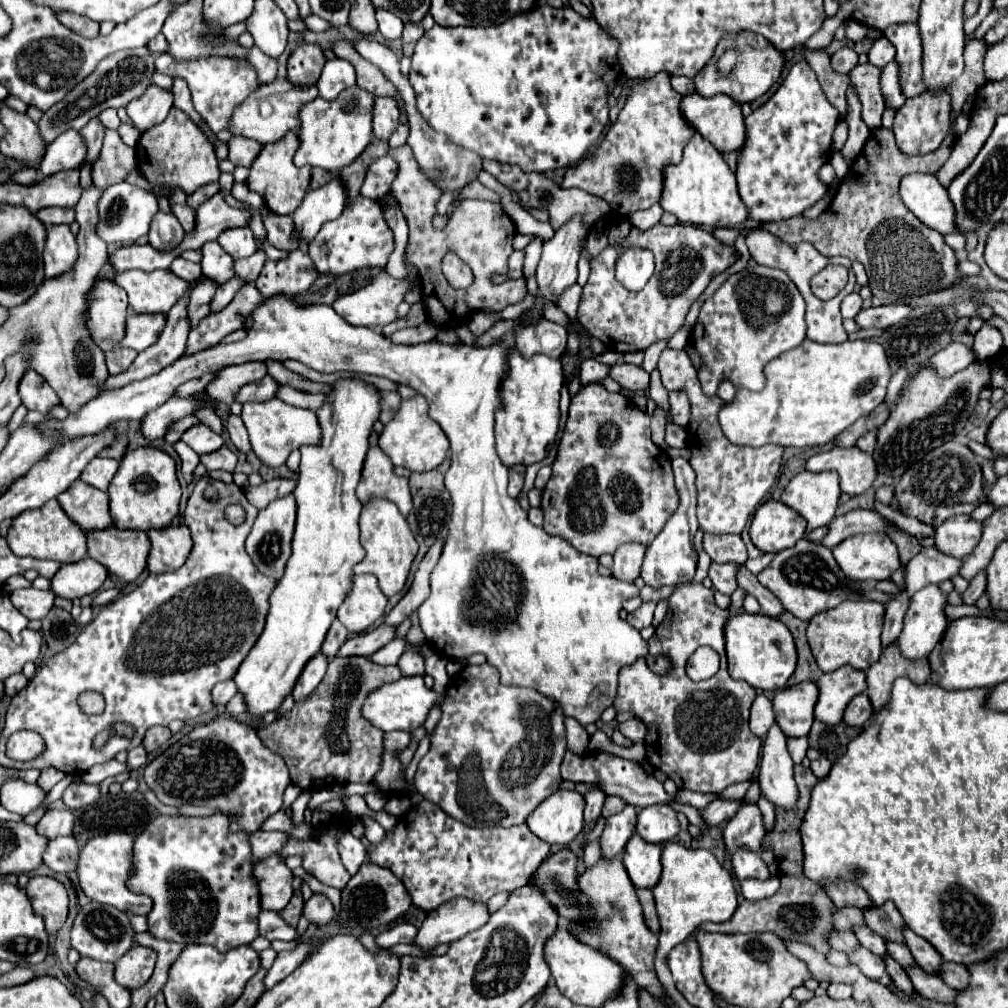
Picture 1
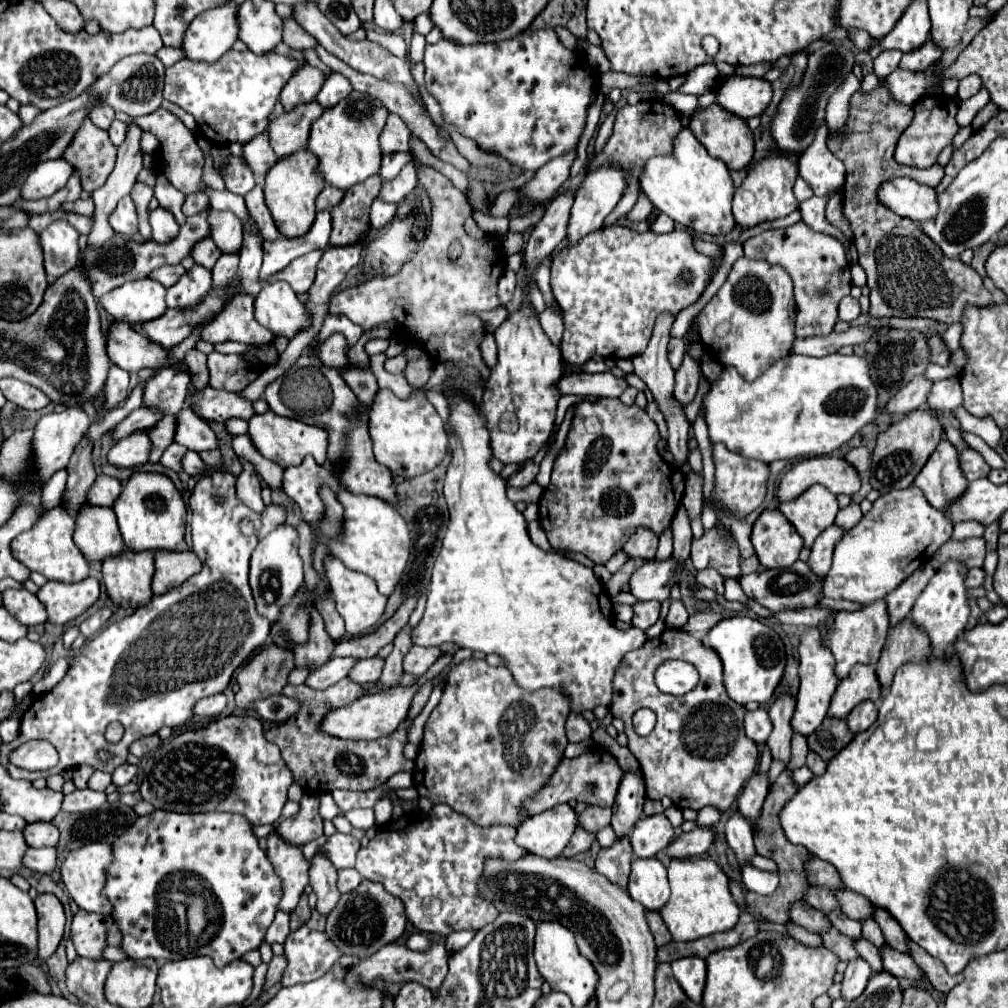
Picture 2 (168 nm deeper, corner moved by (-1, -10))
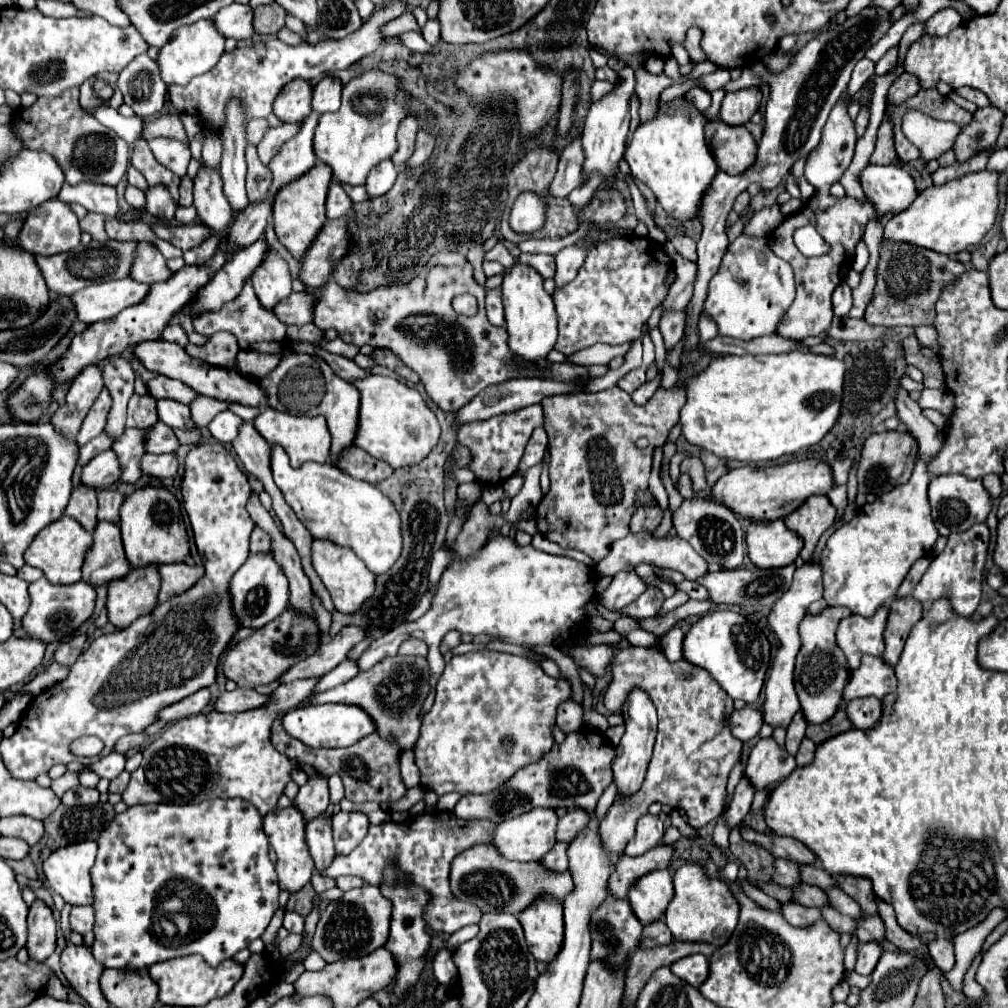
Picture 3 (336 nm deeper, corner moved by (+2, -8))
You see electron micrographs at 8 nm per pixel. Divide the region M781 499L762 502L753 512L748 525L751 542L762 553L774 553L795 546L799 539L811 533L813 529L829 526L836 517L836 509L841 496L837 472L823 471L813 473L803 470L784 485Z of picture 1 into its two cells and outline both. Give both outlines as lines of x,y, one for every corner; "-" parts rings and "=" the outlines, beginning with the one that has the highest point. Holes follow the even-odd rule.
803,470
784,485
781,501
799,513
806,522
806,534
813,529
829,526
836,517
841,496
837,472
813,473
=
781,500
762,502
748,525
751,542
762,553
774,553
795,546
806,535
806,522

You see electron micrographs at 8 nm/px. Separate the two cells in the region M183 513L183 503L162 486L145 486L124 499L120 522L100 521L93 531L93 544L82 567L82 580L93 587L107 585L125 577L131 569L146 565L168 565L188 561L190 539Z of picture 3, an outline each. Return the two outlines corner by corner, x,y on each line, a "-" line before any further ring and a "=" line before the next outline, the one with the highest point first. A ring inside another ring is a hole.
145,486
135,490
132,495
124,499
120,510
120,530
122,544
132,569
146,567
146,565
168,565
188,561
191,555
190,539
187,533
183,513
183,503
162,486
=
100,521
92,535
94,540
82,567
82,580
93,587
109,586
132,569
122,544
120,524

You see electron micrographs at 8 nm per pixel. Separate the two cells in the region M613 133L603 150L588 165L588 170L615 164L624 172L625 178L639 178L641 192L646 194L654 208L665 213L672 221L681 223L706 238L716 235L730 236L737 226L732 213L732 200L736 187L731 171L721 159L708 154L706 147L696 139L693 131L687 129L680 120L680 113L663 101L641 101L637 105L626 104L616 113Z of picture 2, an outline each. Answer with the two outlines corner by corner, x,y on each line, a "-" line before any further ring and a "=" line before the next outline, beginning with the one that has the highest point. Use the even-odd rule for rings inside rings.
641,101
637,105
626,104
616,113
613,133
603,150
588,165
588,170
615,164
624,172
625,178
640,178
644,164
651,157
672,155
676,136
686,126
680,120
680,113
663,101
=
686,127
676,136
672,155
651,157
646,161
639,185
654,208
665,213
672,221
709,238
714,235
728,237
737,226
732,213
736,191
732,181
729,167
721,159
710,156
693,131

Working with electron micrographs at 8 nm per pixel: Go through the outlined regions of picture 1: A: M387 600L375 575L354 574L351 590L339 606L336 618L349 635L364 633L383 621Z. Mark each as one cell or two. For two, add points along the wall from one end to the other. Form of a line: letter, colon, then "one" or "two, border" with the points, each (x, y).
A: one

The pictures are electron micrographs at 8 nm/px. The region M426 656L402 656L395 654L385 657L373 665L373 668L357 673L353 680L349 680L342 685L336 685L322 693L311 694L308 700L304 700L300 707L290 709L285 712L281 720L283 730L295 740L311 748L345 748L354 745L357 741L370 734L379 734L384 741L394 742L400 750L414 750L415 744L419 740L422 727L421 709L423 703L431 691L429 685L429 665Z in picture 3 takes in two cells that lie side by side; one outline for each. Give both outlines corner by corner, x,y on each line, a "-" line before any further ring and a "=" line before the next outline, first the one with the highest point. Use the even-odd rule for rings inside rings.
395,654
385,657
373,665
373,668
357,673
353,680
336,685
322,693
311,694
308,700
300,704
306,707
311,704
347,704
360,706
372,718
376,734
384,741
394,742
400,750
414,750
419,740
422,727
421,709
431,691
429,685
429,665
426,656
402,656
=
311,704
285,712
283,730
311,748
345,748
370,734
376,734
372,718
360,706
347,704

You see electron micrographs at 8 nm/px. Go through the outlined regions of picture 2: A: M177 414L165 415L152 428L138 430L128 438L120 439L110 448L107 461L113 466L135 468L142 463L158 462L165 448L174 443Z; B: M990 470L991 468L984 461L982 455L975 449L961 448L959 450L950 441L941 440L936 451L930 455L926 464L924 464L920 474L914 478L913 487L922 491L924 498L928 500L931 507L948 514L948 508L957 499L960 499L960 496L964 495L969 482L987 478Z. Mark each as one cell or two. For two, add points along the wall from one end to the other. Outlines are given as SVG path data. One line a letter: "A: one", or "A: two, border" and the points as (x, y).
A: two, border (146, 430), (145, 432), (152, 444), (148, 452), (149, 460)
B: two, border (959, 450), (959, 467), (968, 482)

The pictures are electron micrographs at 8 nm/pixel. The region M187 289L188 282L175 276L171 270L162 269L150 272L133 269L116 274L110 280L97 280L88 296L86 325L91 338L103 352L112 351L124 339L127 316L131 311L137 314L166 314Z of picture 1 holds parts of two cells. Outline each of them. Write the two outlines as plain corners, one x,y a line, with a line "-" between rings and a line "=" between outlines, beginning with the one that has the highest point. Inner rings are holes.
133,269
116,274
112,283
127,292
130,310
141,313
168,313
171,306
175,305
179,298
188,289
188,282
171,273
171,270
158,269
156,271
141,271
=
111,279
95,282
88,296
86,325
94,343
103,352
120,346
130,312
127,292
114,285

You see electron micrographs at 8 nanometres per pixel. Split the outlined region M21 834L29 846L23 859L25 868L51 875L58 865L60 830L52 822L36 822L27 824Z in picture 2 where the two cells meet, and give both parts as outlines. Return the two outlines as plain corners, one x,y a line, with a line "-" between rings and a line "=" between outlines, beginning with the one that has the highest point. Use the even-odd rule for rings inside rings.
52,822
29,823
21,834
33,848
57,847
60,841
60,830
=
29,847
24,854
24,866
31,871
35,871
35,873
51,875
58,865
58,853
59,849
57,847

